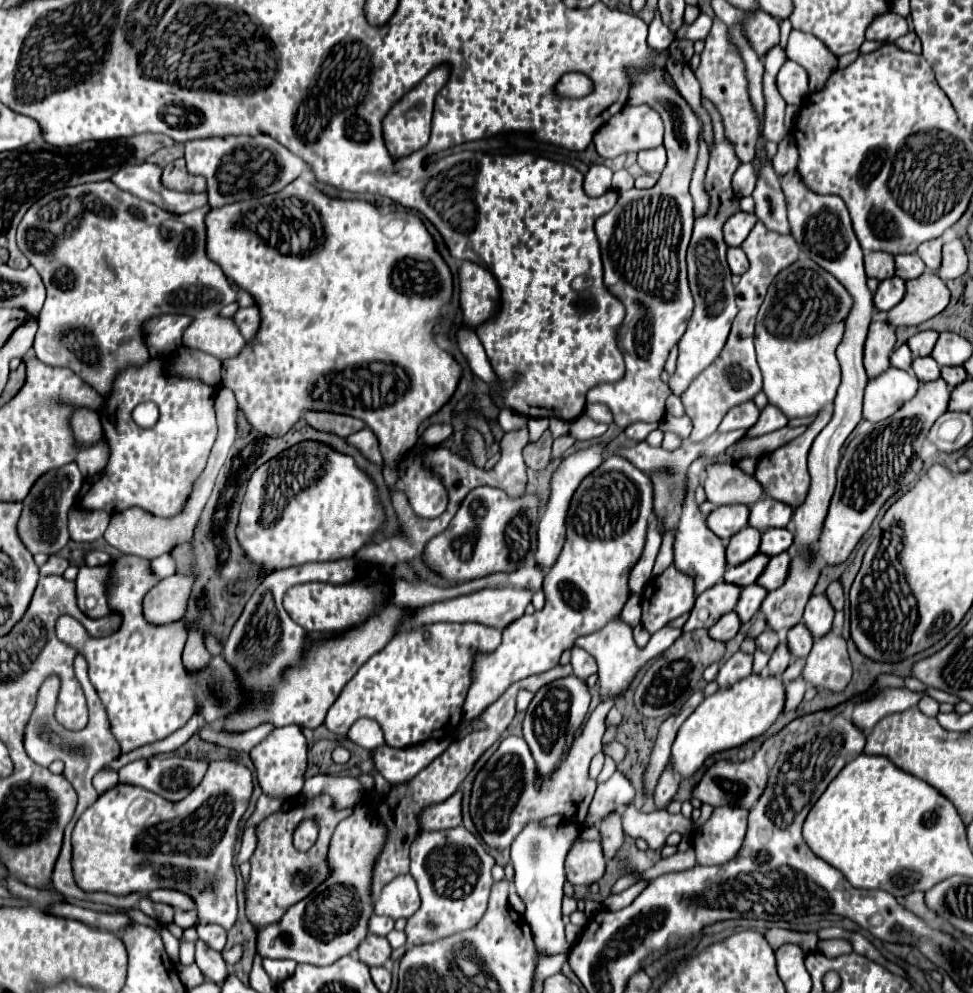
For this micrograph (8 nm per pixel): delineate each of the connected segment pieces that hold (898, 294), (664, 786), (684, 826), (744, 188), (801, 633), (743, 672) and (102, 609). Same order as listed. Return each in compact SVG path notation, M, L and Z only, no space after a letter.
M897 276L893 278L887 278L887 280L881 280L879 282L879 288L873 296L873 304L877 310L891 310L895 304L899 304L905 296L905 282Z
M669 760L667 768L663 770L663 774L659 778L659 786L655 788L655 804L657 804L657 808L665 808L671 802L671 798L675 796L675 792L677 792L677 778L675 778L673 764Z
M627 806L623 812L623 830L631 838L643 838L651 850L659 850L665 846L665 840L671 832L689 834L691 818L683 814L669 814L665 810L659 812L639 812L635 806Z
M741 164L737 168L737 172L733 174L731 186L733 186L735 194L739 194L739 198L741 198L741 196L751 196L753 188L755 188L755 182L757 182L755 168L751 164Z
M799 622L797 626L793 626L787 634L787 644L791 648L793 658L805 658L811 652L813 646L813 636L807 630L807 626L803 622Z
M737 650L719 670L717 682L719 688L727 688L731 684L735 684L737 680L745 678L751 674L751 666L753 666L753 654L747 654L743 650Z
M109 564L107 566L83 566L79 568L79 576L75 580L77 590L77 606L83 614L89 614L89 618L103 618L109 614L107 608L107 576L109 576Z

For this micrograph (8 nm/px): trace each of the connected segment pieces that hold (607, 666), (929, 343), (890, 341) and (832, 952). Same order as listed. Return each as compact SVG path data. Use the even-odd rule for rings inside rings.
M617 614L613 618L613 622L609 622L607 626L603 626L601 630L583 636L581 640L577 640L577 646L585 648L591 656L595 656L597 666L599 666L599 684L601 684L601 700L607 700L611 696L623 696L623 692L627 690L627 686L631 684L631 680L635 678L635 674L639 672L639 668L643 668L651 658L655 658L657 654L665 652L679 636L683 634L681 628L671 628L671 626L663 626L657 634L651 636L649 644L639 650L633 638L633 630L627 622L621 620L621 616Z
M933 330L919 332L919 334L911 336L911 338L907 340L907 346L911 348L913 358L929 356L929 354L931 354L931 350L933 350L933 346L935 346L935 342L937 342L937 338L939 338L939 334L937 334L937 332L933 332Z
M877 320L869 324L869 334L865 340L865 370L869 378L879 376L891 366L889 356L895 348L895 342L897 336L891 324L887 324L885 320Z
M821 940L817 944L817 950L821 954L825 954L827 958L835 958L835 956L841 956L841 954L849 954L853 952L851 944L847 940Z

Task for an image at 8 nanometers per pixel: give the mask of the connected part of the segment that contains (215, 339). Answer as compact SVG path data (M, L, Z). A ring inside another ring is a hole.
M105 180L105 182L91 182L91 184L79 184L79 186L71 186L71 188L61 188L55 192L45 194L43 198L39 198L23 216L19 228L17 228L17 246L21 248L21 252L29 258L29 262L37 268L37 272L41 274L45 288L47 288L47 300L45 306L39 314L41 322L39 322L39 330L35 336L35 344L33 350L37 354L37 358L45 364L51 366L65 366L65 368L73 368L91 388L95 388L103 398L107 398L107 390L111 390L111 382L115 382L115 374L121 374L127 366L143 366L143 362L149 360L149 352L145 346L145 340L141 336L141 326L145 320L149 320L151 316L157 314L187 314L193 316L193 324L185 330L183 334L183 344L195 350L203 350L209 352L213 356L217 356L219 360L227 360L233 358L235 354L239 354L239 350L245 346L245 338L239 334L237 326L233 324L231 318L219 318L219 310L231 302L239 302L239 292L231 288L229 280L225 278L223 270L211 262L205 254L205 214L207 210L195 210L195 212L187 212L183 216L175 216L169 214L165 210L161 210L159 206L141 200L129 192L119 190L113 182ZM43 242L53 242L49 246L47 252L43 252Z

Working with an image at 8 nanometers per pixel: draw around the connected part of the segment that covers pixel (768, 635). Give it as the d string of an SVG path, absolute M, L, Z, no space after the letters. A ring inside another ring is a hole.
M769 628L765 630L765 632L761 632L759 636L757 636L757 648L759 650L763 650L763 652L773 652L775 648L777 648L777 644L779 644L779 636L777 636L777 632L771 632Z

